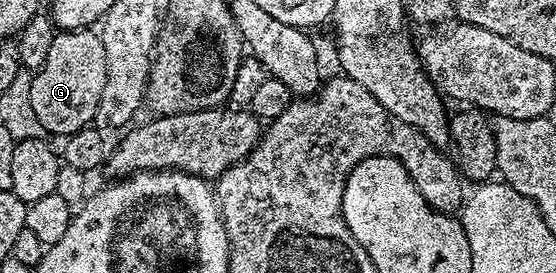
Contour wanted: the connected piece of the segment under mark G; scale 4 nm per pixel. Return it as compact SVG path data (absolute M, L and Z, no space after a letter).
M93 29L80 31L61 31L51 41L51 49L47 53L47 61L33 75L31 85L31 109L35 109L35 117L39 117L39 125L50 136L68 137L82 131L96 120L99 109L99 97L103 97L103 85L107 85L107 53L103 53L103 41L100 34Z

